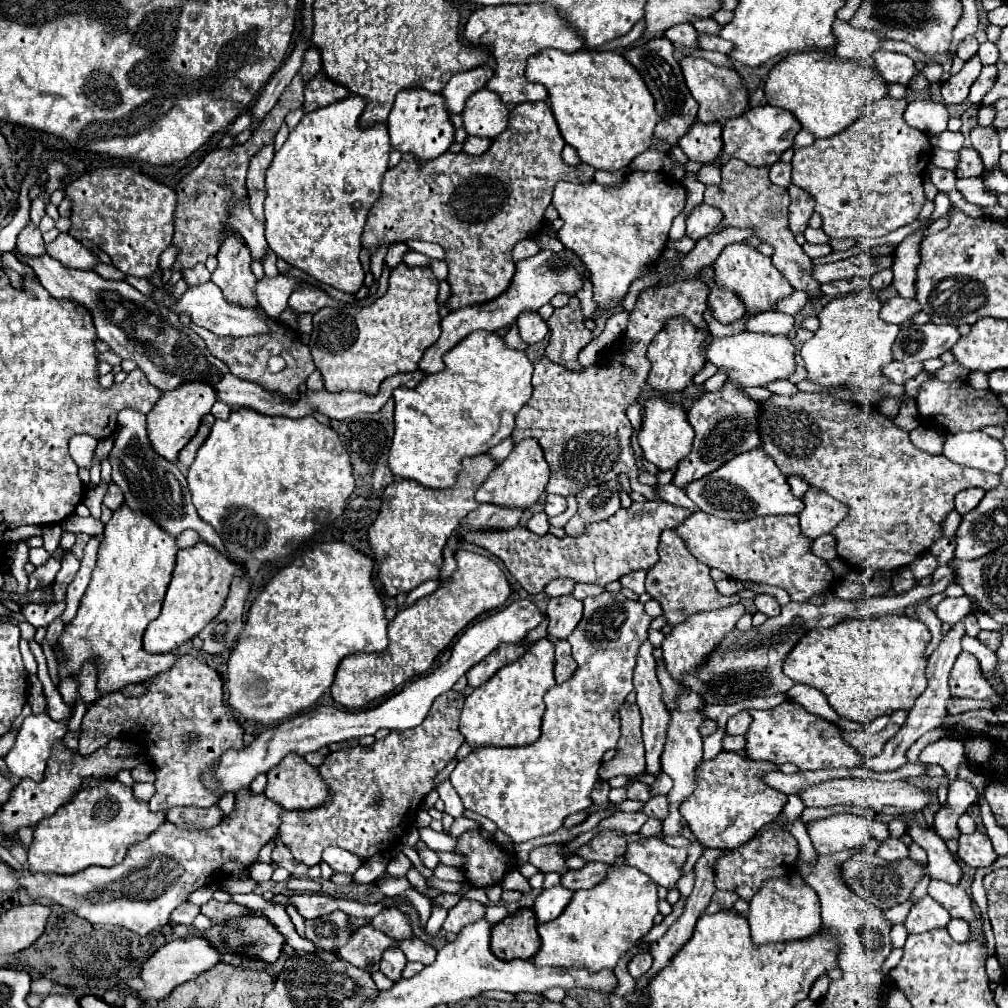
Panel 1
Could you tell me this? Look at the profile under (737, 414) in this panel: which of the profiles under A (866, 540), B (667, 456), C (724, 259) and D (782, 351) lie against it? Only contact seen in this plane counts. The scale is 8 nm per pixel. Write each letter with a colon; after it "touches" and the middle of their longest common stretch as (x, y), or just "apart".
A: touches (758, 424)
B: touches (692, 439)
C: apart
D: touches (737, 381)

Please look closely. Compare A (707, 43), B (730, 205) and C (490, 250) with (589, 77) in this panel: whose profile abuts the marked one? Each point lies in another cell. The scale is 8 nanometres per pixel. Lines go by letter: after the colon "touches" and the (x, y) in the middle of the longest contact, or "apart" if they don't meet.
A: apart
B: apart
C: touches (556, 122)

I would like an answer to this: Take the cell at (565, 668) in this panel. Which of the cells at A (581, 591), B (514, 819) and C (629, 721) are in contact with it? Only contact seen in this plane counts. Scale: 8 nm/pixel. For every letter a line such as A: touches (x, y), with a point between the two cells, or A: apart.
A: apart
B: touches (573, 659)
C: apart

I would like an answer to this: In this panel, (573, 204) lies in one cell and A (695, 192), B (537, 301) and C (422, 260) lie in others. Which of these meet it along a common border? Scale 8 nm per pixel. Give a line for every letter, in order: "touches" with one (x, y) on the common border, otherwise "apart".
A: touches (685, 189)
B: touches (576, 254)
C: apart

